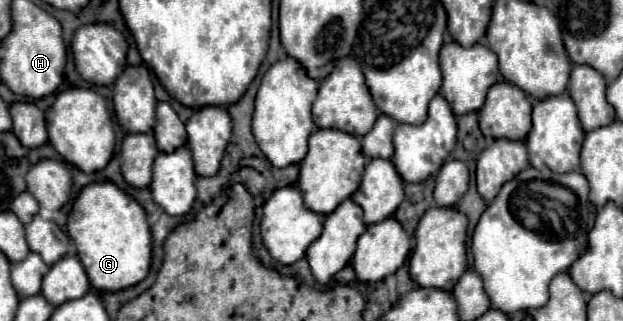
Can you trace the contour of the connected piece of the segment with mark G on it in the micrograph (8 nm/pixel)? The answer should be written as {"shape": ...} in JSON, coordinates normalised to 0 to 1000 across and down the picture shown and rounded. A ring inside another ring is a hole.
{"shape":[[[148,567],[132,586],[109,673],[109,735],[122,760],[148,897],[189,910],[228,879],[244,822],[244,735],[231,648],[183,567]]]}

